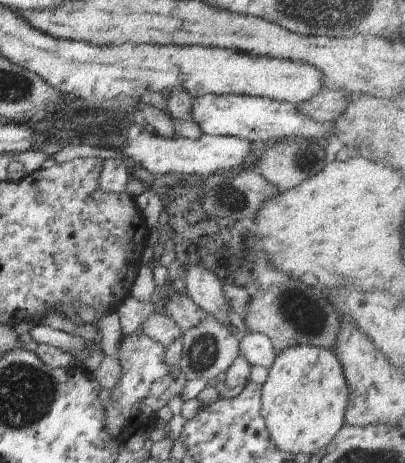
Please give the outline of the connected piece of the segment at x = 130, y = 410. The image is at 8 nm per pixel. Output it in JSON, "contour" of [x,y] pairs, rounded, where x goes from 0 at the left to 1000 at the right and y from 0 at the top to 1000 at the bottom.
{"contour":[[[356,719],[301,724],[291,739],[294,784],[301,812],[294,832],[272,844],[272,864],[257,868],[264,931],[299,950],[343,927],[375,927],[390,907],[388,888],[412,875],[432,853],[444,853],[462,823],[444,797],[420,799],[407,786],[407,752]]]}

